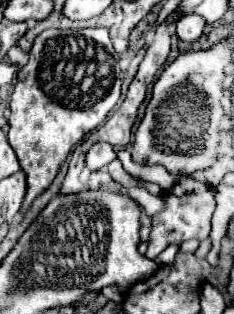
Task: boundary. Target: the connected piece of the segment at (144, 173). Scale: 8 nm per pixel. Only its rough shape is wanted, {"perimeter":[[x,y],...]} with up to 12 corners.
{"perimeter":[[128,149],[117,158],[133,177],[156,183],[162,190],[174,177],[162,165],[142,166]]}

